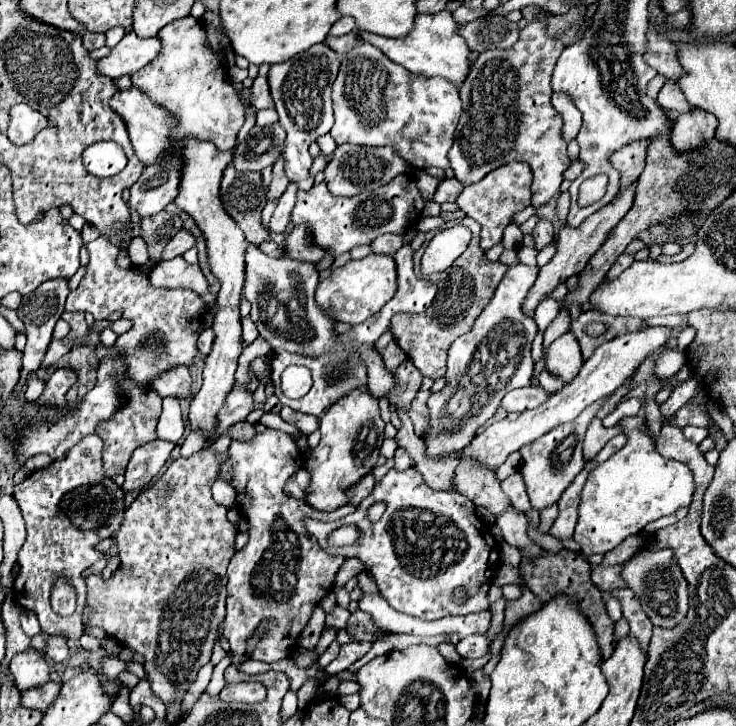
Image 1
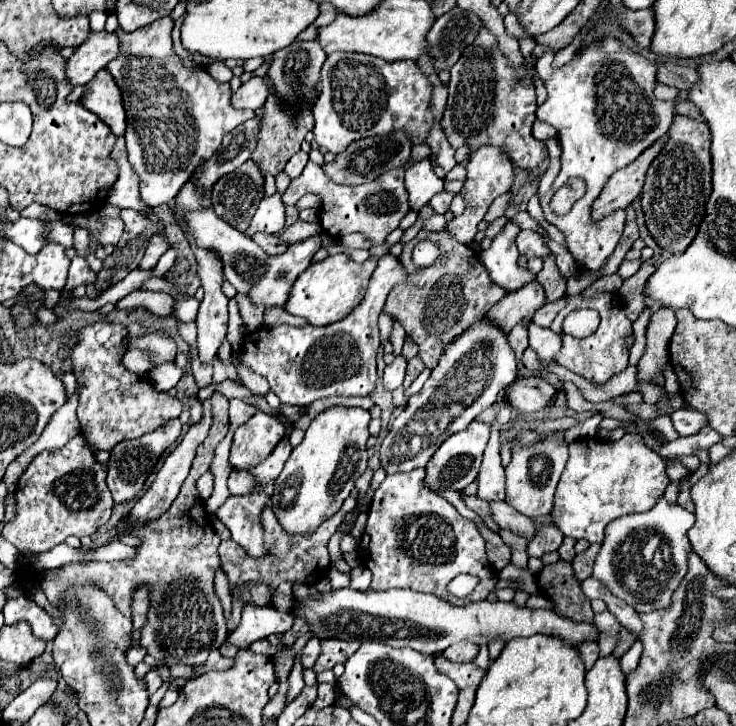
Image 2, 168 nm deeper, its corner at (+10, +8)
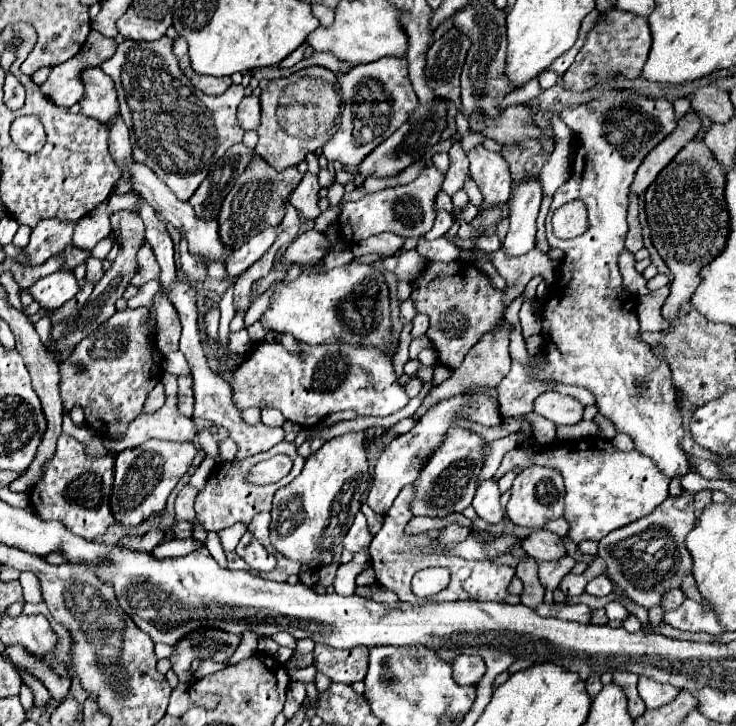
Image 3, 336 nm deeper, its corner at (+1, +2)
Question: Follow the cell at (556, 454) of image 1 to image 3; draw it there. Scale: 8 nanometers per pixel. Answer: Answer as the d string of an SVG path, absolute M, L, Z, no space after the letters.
M531 466L523 470L511 486L511 498L507 504L507 514L513 524L525 528L541 528L547 520L563 516L563 478L559 472L543 466Z

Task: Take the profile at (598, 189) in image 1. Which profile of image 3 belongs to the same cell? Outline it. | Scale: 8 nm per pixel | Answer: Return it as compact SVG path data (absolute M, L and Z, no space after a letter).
M563 204L553 214L553 234L557 238L575 238L589 228L587 210L583 204Z

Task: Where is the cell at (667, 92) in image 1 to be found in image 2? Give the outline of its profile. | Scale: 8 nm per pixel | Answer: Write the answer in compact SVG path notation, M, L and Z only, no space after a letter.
M676 100L676 112L684 114L684 116L692 116L692 118L700 116L700 110L692 102L688 102L688 100Z

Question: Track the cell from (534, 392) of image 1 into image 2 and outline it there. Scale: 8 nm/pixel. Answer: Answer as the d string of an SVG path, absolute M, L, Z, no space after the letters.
M518 376L518 380L508 390L508 404L522 414L538 412L548 406L554 392L554 386L542 378Z

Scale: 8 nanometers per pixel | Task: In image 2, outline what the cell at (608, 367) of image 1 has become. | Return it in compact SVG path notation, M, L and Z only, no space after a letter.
M476 418L476 420L472 420L472 424L466 430L450 436L436 450L432 460L426 464L426 482L430 484L430 488L432 490L458 490L458 492L464 490L478 476L482 454L490 440L490 432L492 432L492 424Z

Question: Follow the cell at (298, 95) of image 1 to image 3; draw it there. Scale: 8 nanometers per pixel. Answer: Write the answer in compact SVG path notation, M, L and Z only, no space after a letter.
M307 172L301 180L301 184L297 186L297 190L291 194L291 206L301 212L307 220L315 220L319 214L321 214L321 208L319 208L319 182L317 178Z

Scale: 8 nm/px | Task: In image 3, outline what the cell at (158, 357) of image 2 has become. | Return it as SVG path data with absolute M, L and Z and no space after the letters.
M157 294L153 298L153 312L155 312L155 320L157 320L157 346L159 346L161 354L179 350L181 324L179 324L173 304L169 302L169 298L165 294Z

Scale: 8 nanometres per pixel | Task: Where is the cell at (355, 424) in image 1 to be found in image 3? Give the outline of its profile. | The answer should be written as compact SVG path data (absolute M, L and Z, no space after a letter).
M349 432L325 442L317 454L305 460L303 472L275 494L269 536L279 554L301 562L311 570L331 564L333 550L341 546L361 508L359 498L369 478L369 460L363 438L363 432Z

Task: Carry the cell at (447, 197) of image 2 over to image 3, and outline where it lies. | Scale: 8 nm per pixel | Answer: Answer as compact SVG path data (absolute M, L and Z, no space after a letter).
M437 212L437 218L435 218L435 224L433 228L427 232L427 240L435 240L435 238L441 238L443 234L447 234L447 230L453 226L453 216L449 212Z

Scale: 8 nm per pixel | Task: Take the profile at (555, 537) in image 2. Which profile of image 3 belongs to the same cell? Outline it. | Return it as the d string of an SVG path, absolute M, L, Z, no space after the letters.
M563 556L553 562L539 562L539 580L545 590L555 590L565 574L571 572L575 560L571 556Z

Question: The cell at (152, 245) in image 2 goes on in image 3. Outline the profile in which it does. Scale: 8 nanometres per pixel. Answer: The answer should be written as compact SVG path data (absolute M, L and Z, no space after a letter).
M143 244L141 250L137 252L137 272L131 280L133 286L143 286L149 280L157 280L159 278L159 266L157 260L153 256L153 250L149 244Z

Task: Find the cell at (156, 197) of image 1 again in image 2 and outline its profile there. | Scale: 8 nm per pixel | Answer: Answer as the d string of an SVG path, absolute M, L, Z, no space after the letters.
M166 16L166 18L160 18L160 20L156 20L156 22L148 24L148 26L144 26L144 28L138 28L136 32L122 32L122 30L118 30L116 34L118 34L120 44L122 44L120 56L114 58L112 62L108 62L108 72L114 76L116 84L120 86L120 90L122 90L122 94L124 94L124 108L126 108L126 116L128 116L128 128L126 128L128 162L132 164L134 172L140 176L140 196L142 196L142 200L144 200L148 206L152 206L152 208L154 208L154 206L160 206L160 204L168 204L168 202L178 194L178 190L182 188L182 184L192 176L192 172L194 172L194 168L198 166L198 162L200 162L200 160L208 160L208 156L212 156L212 152L216 152L216 148L220 148L222 138L224 138L228 132L232 132L236 126L244 124L244 120L254 118L254 112L252 112L252 110L236 110L236 108L232 108L232 104L230 104L230 84L218 84L204 68L186 68L186 66L182 64L180 56L178 56L178 54L174 52L174 48L172 48L172 28L174 28L174 20L172 20L170 16Z

